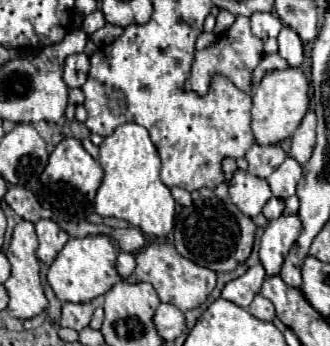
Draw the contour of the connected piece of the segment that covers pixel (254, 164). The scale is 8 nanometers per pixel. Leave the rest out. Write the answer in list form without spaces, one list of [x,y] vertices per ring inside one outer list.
[[[251,144],[251,148],[247,150],[247,162],[249,162],[249,174],[259,176],[259,178],[267,178],[275,168],[279,168],[279,164],[283,164],[283,160],[287,158],[287,154],[283,152],[283,148],[279,144],[271,144],[271,146],[261,146],[261,144]]]

